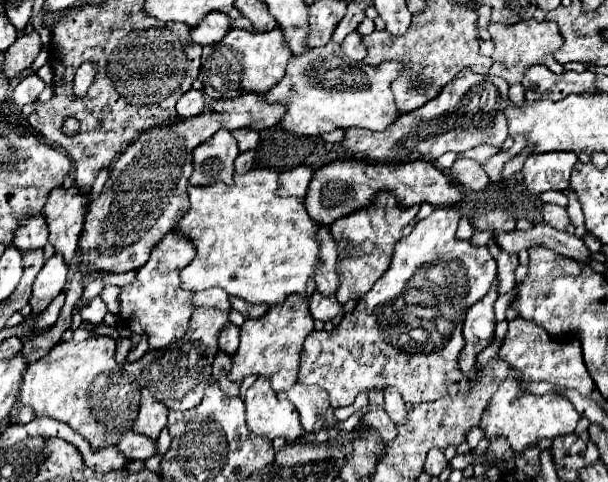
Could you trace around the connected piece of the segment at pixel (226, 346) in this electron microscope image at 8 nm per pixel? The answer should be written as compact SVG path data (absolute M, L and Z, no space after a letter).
M227 323L219 335L219 349L233 355L235 349L239 347L239 331L241 331L239 327L235 327L233 323Z

